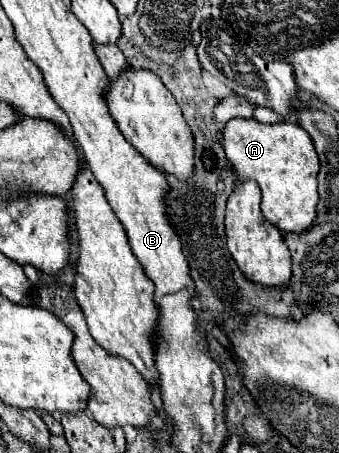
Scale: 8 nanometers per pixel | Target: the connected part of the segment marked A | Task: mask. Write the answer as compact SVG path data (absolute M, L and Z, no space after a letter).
M234 118L224 130L224 152L240 180L256 180L262 190L262 214L280 232L308 232L316 220L318 204L318 172L320 160L316 156L312 138L294 122L262 124L258 120Z

